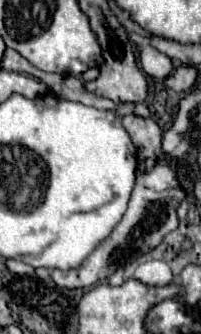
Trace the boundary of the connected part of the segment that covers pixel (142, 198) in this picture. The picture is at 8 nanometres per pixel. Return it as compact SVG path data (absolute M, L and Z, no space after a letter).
M165 160L161 164L155 164L151 170L137 174L135 190L131 194L127 212L123 214L121 222L113 228L113 232L89 254L89 258L75 270L53 270L51 278L61 288L87 288L93 284L99 284L101 280L107 280L117 268L121 268L125 262L139 258L141 254L151 252L171 230L177 228L177 206L183 202L185 190L181 188L177 180L177 162Z

